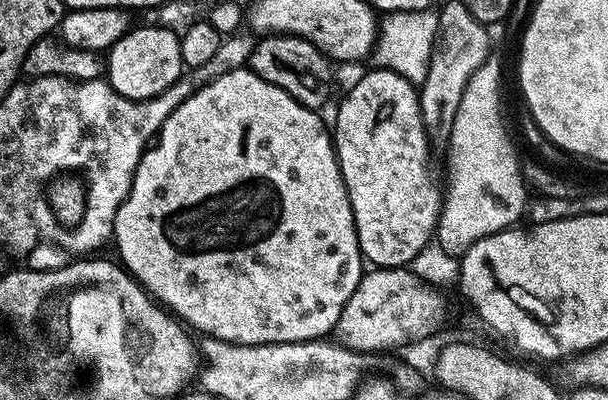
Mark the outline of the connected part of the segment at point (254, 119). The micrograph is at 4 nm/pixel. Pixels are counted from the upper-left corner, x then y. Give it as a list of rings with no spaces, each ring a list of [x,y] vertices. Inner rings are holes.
[[[243,69],[224,73],[194,90],[170,114],[158,132],[156,142],[146,148],[138,162],[132,189],[116,213],[112,241],[118,245],[118,253],[123,259],[121,262],[137,276],[145,290],[155,300],[163,304],[171,303],[166,305],[175,312],[183,311],[204,331],[205,336],[246,345],[303,343],[329,336],[337,328],[340,313],[364,274],[364,260],[358,244],[352,205],[348,201],[348,189],[340,173],[338,155],[334,152],[332,131],[327,120],[325,123],[318,115],[321,114],[315,108],[304,106],[284,93],[284,89],[266,83],[254,71]]]

